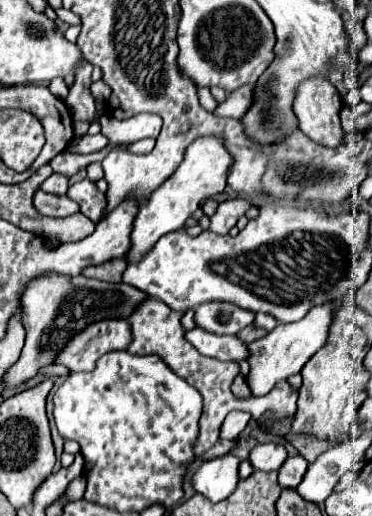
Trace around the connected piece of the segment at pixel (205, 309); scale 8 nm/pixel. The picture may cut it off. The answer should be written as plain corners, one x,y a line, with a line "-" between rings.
205,302
195,312
199,328
213,334
237,334
255,320
251,310
243,310
229,302

